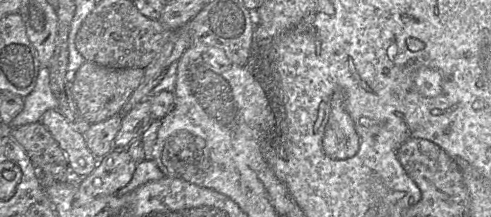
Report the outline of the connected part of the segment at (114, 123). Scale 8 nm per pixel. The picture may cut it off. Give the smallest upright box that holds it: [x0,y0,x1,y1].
[84,114,122,159]

